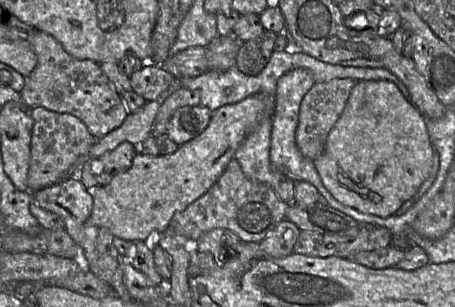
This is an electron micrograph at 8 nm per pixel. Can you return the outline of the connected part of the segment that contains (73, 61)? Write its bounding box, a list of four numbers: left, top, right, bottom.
[20,30,130,139]

